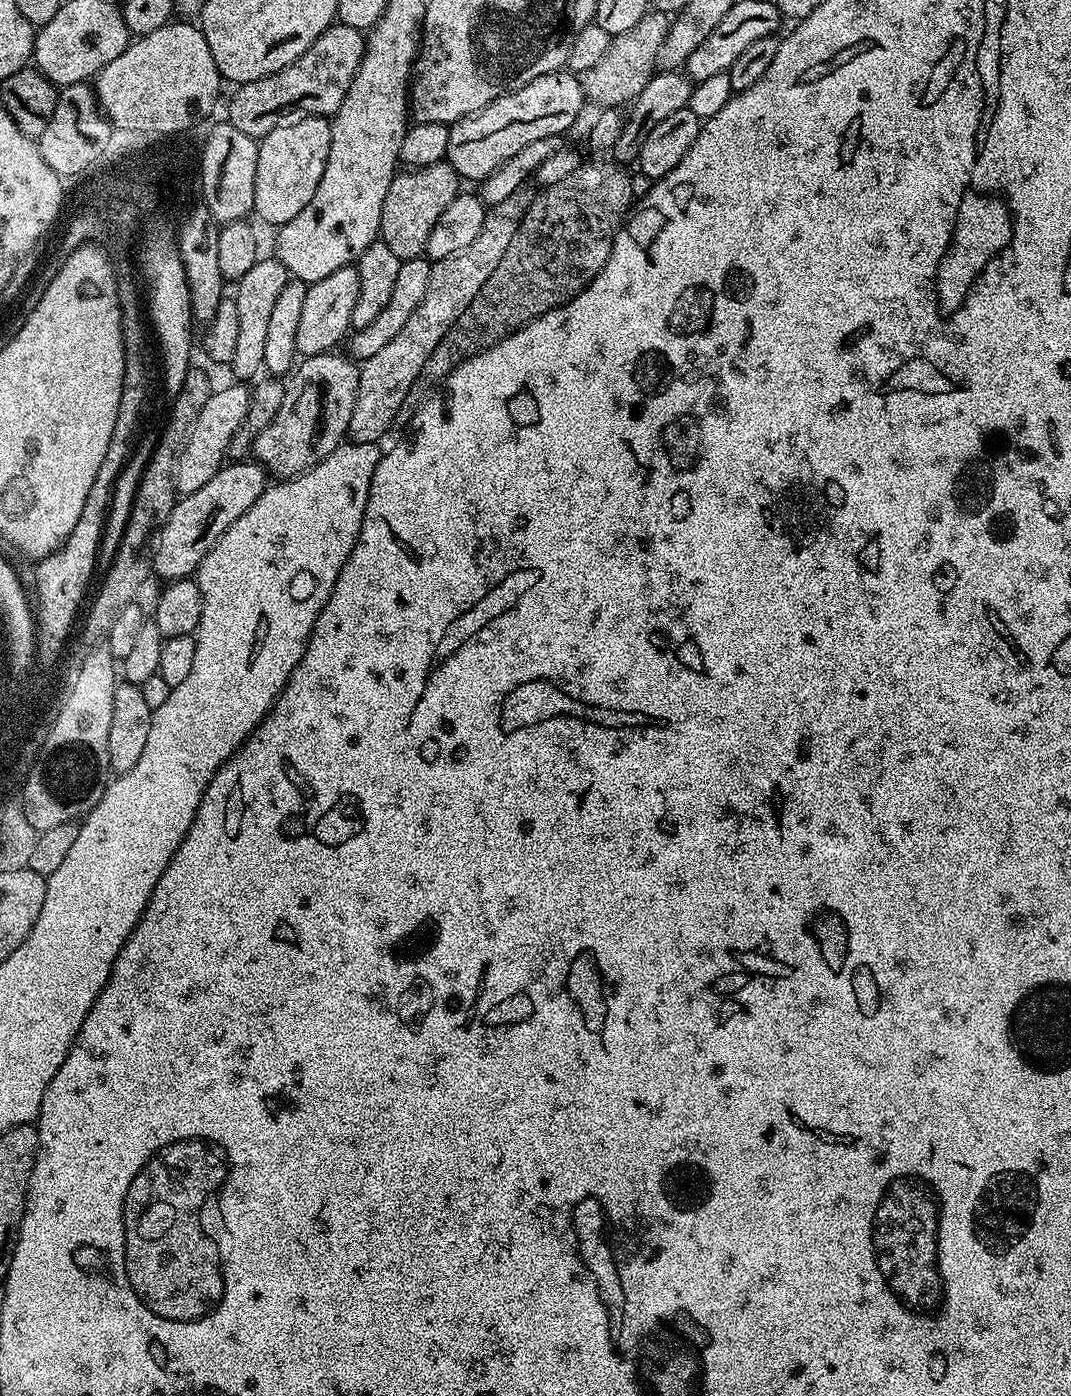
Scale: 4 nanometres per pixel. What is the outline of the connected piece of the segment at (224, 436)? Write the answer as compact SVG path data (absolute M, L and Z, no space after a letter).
M231 382L225 388L217 387L206 398L206 406L202 406L202 414L198 414L198 422L190 430L188 439L184 441L184 449L180 452L176 467L176 491L187 494L206 486L214 474L224 467L230 446L230 438L234 438L234 430L242 426L242 418L246 418L246 410L250 406L252 393L244 382Z

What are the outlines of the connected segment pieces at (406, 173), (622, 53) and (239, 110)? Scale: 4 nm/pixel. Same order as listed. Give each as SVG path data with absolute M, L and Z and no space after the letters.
M446 162L397 171L390 190L386 190L386 202L382 202L379 239L388 244L401 261L425 255L424 247L430 230L434 230L434 222L438 222L442 210L454 202L461 188L461 177Z
M649 10L634 30L614 36L606 54L602 54L602 58L580 76L585 101L589 105L597 104L600 110L616 110L621 107L619 104L631 105L636 96L642 94L642 86L646 86L652 73L657 71L660 47L668 33L669 23L669 13Z
M339 22L332 23L313 42L310 50L306 50L306 54L302 54L297 60L290 62L290 66L286 66L266 78L258 78L254 82L246 82L239 85L235 89L236 93L233 94L232 101L228 104L227 123L238 126L238 130L242 130L242 134L259 138L278 127L285 119L284 111L287 108L294 107L295 104L300 104L301 109L299 111L306 116L323 116L325 118L335 116L336 111L339 110L346 98L346 92L350 90L350 82L354 82L356 71L364 57L365 43L366 36L361 29L354 26L346 26Z

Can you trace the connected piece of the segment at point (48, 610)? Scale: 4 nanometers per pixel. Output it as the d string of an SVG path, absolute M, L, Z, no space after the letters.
M141 293L128 296L128 304L124 304L124 308L128 308L128 320L124 320L124 328L128 328L128 388L124 388L124 404L120 404L120 424L116 424L116 440L112 440L112 448L108 448L108 460L104 460L104 468L100 468L100 480L96 480L96 488L92 488L92 496L88 496L88 508L84 508L84 516L80 516L76 532L71 532L72 540L66 542L59 551L43 556L37 561L34 618L37 622L38 650L56 648L56 640L66 644L69 639L70 626L98 566L99 540L106 534L104 519L108 516L112 487L115 486L116 479L128 460L128 443L132 440L132 431L136 428L140 407L148 396L148 376L144 373L144 339L147 336L149 338L150 328L146 323Z

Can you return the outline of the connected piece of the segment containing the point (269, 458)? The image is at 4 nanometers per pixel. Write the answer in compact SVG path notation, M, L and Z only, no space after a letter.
M336 350L323 352L299 361L287 381L282 406L278 414L274 414L274 422L258 434L251 455L273 477L300 476L322 462L322 458L329 456L339 444L345 443L350 418L354 414L360 369L355 359L338 353Z

